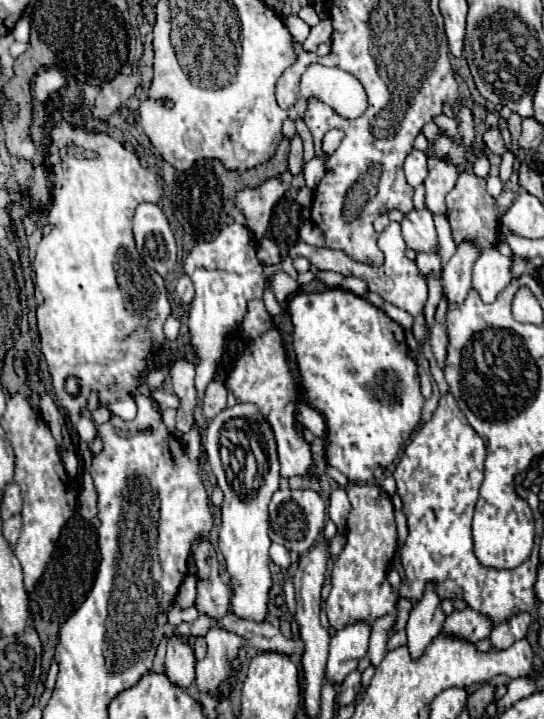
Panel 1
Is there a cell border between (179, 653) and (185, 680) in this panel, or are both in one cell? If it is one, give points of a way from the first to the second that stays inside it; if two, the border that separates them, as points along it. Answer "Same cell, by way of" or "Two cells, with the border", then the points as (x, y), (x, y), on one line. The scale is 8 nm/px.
Same cell, by way of (177, 667)

